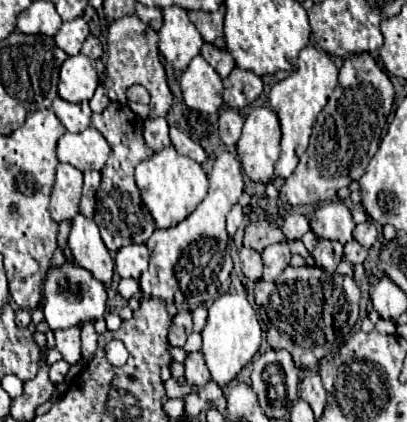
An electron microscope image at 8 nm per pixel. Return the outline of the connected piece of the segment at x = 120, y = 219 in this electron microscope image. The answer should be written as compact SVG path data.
M112 102L104 112L92 114L92 126L108 140L112 154L102 170L102 186L96 192L96 216L94 222L100 228L102 240L110 254L116 254L122 246L132 242L146 242L150 234L156 230L154 218L146 212L138 186L134 182L134 168L152 156L152 150L146 146L142 138L144 120L136 116L128 106Z

